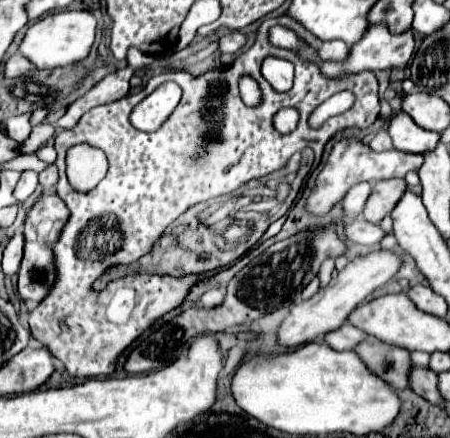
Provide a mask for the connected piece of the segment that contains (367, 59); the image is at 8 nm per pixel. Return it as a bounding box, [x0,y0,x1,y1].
[319,25,415,77]

